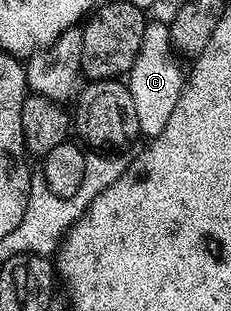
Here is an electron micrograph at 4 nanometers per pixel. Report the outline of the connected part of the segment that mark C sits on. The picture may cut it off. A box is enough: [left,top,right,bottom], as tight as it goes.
[125,23,185,137]

